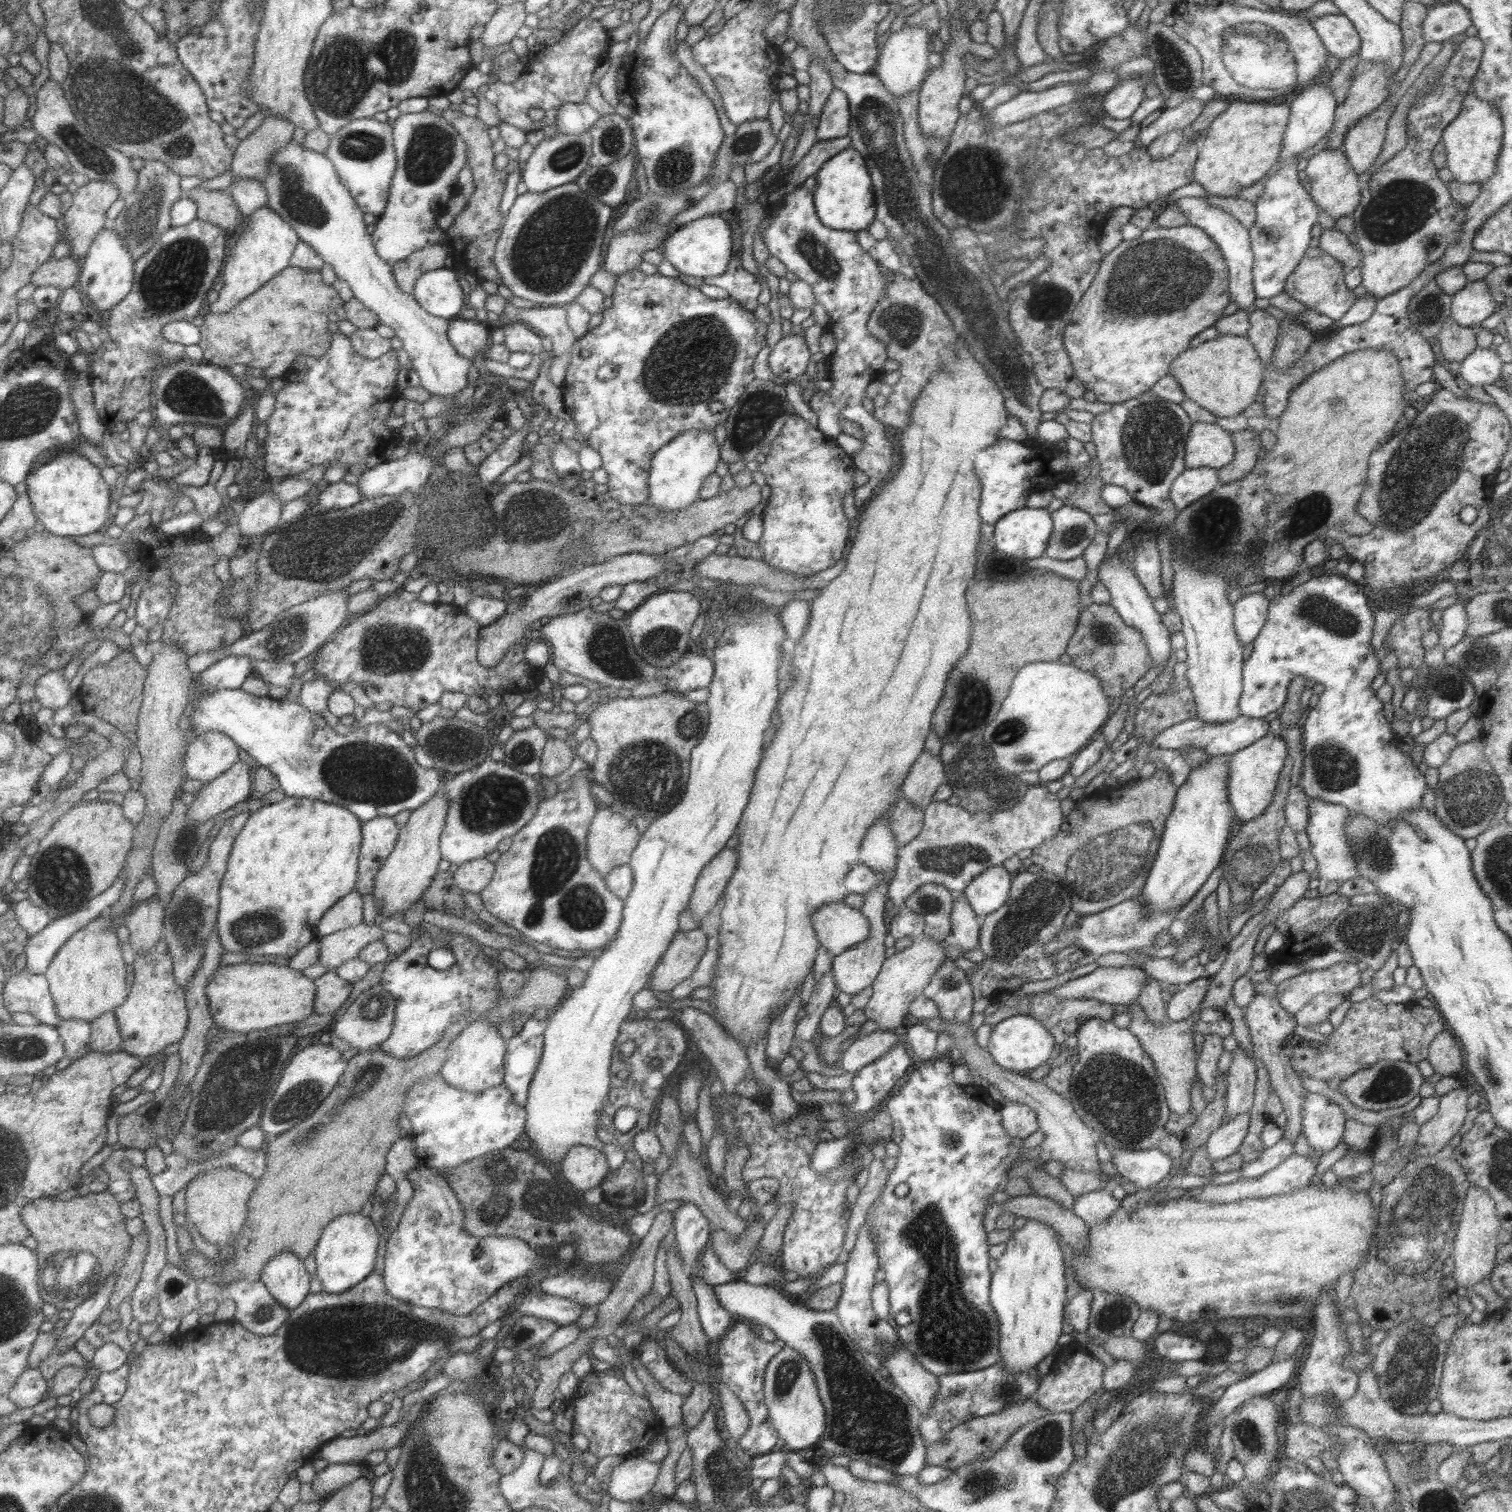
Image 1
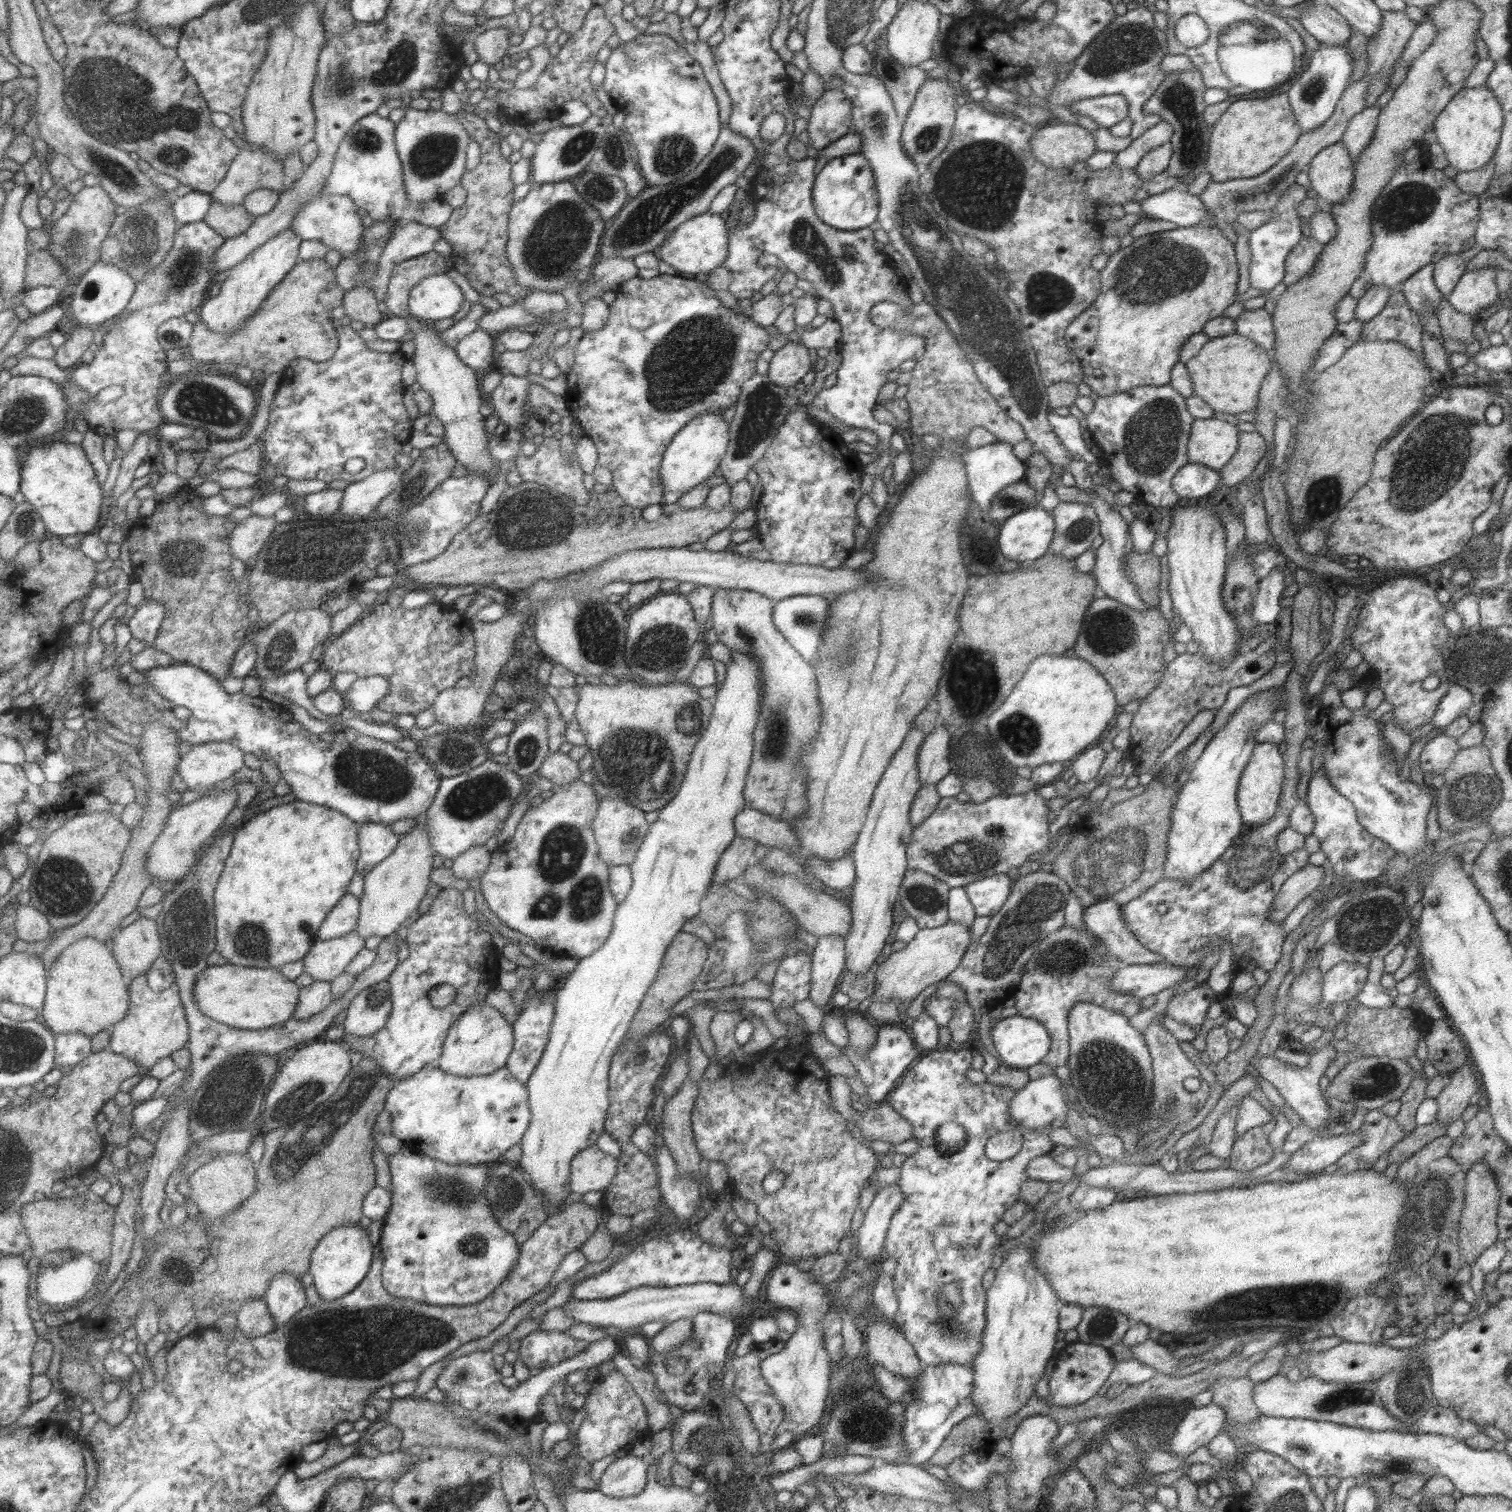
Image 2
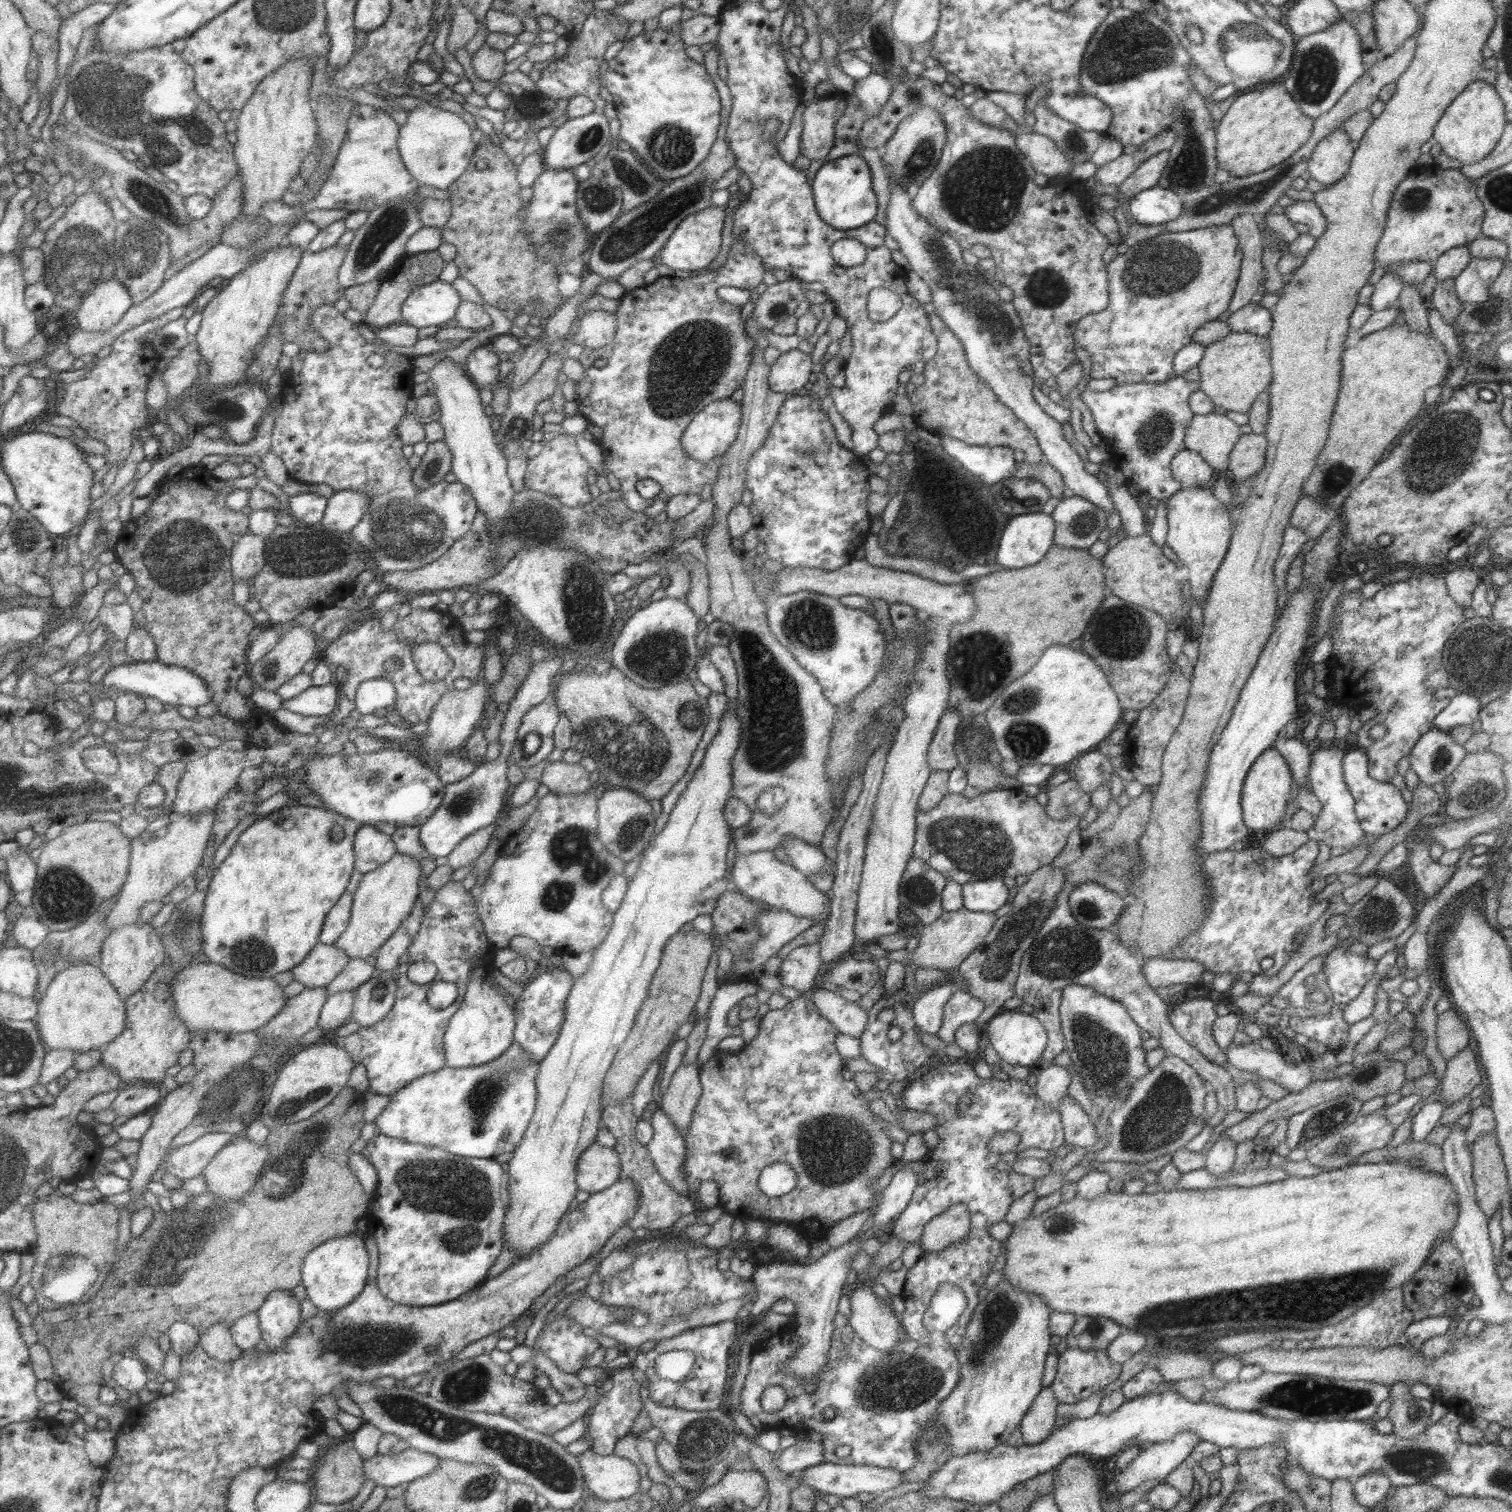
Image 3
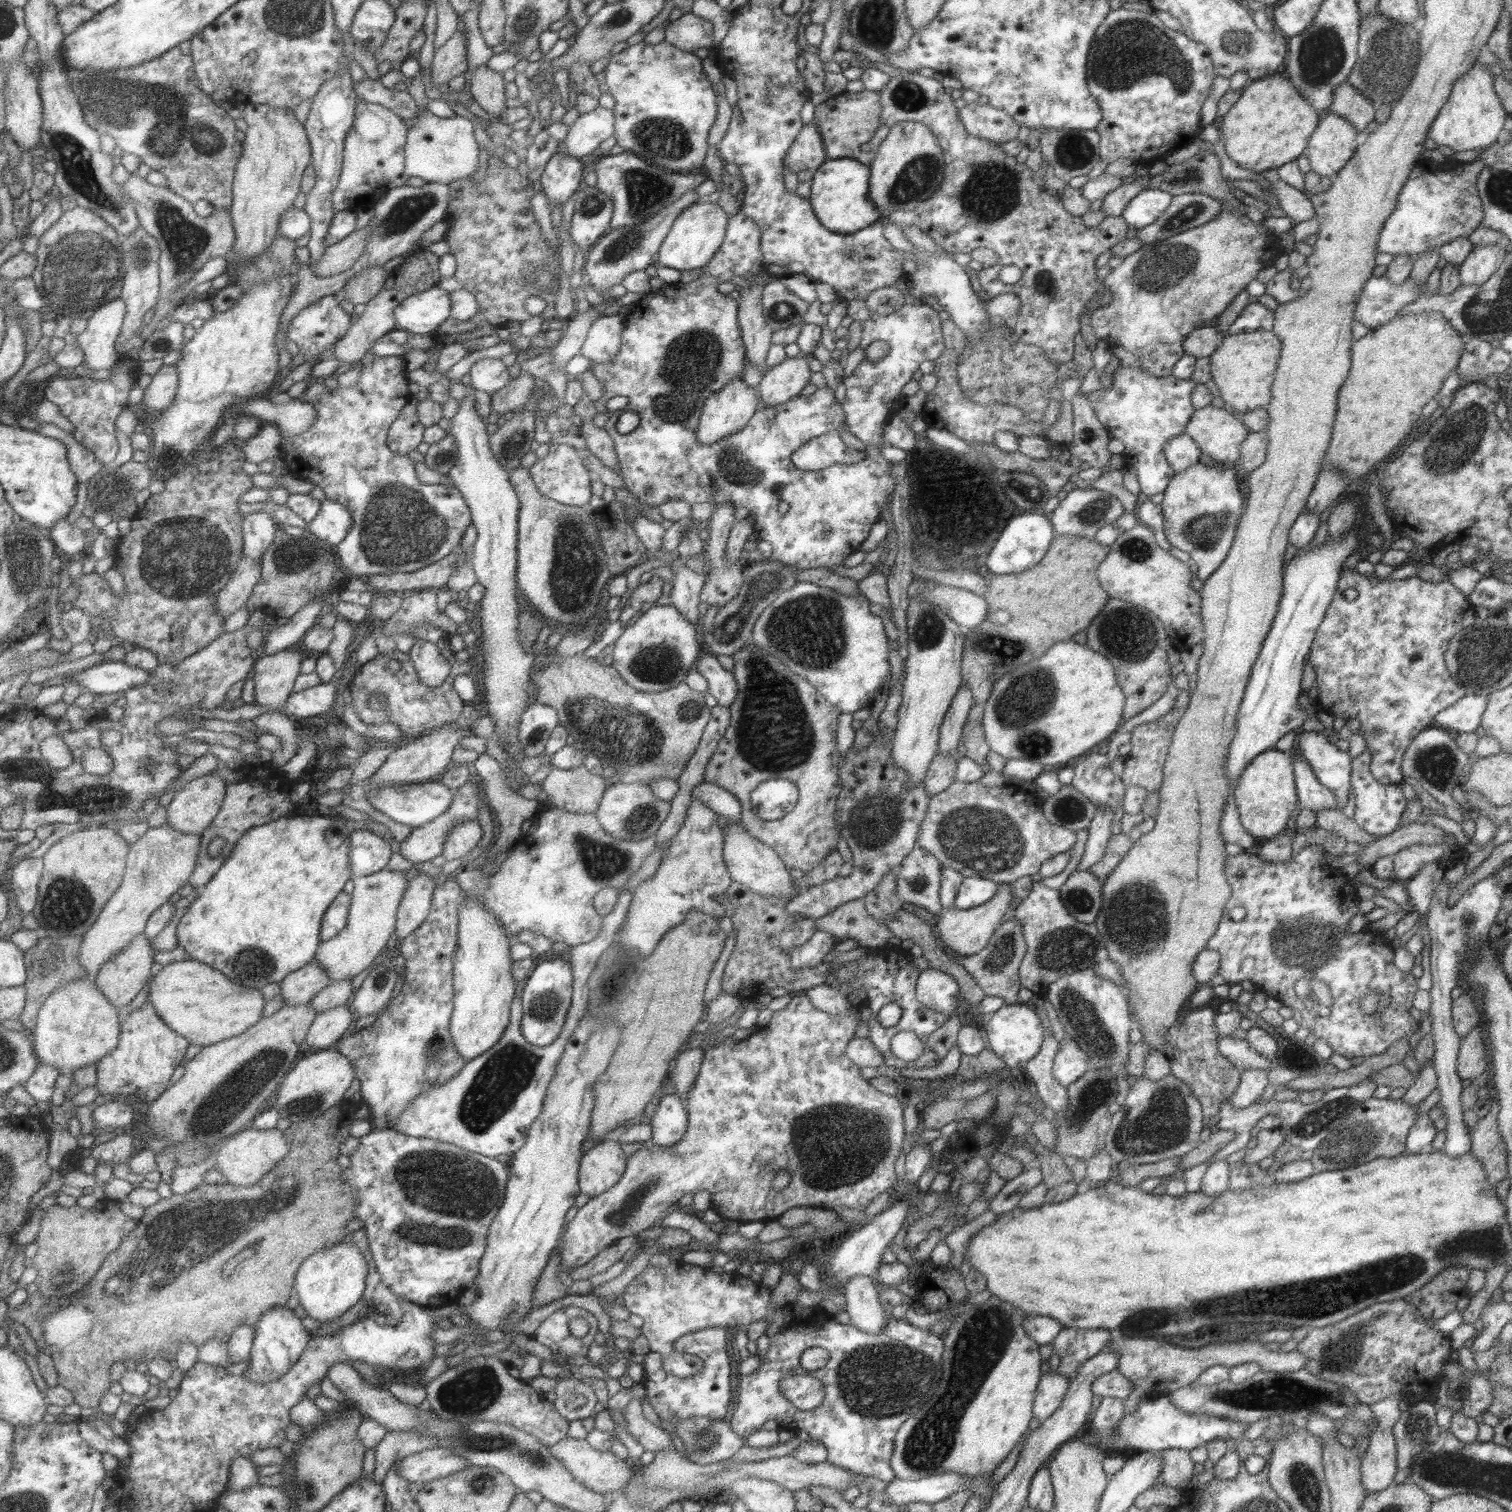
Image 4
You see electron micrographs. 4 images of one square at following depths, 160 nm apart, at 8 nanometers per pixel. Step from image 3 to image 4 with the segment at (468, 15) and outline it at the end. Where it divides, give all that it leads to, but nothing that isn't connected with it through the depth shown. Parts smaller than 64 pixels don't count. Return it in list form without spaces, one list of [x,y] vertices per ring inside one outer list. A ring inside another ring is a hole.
[[[461,26],[453,38],[435,52],[431,66],[431,79],[436,88],[441,84],[449,84],[459,74],[468,72],[468,40],[469,36]]]

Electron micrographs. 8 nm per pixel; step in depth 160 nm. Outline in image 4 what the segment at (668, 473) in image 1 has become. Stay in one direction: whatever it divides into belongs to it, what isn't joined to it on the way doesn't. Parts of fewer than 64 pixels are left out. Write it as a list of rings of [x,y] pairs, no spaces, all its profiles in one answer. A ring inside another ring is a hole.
[[[739,377],[737,380],[731,380],[717,392],[707,396],[702,410],[699,413],[699,423],[695,429],[695,440],[697,444],[715,444],[717,441],[726,442],[727,436],[739,432],[741,428],[746,427],[751,416],[757,411],[757,395],[755,387],[747,386]]]

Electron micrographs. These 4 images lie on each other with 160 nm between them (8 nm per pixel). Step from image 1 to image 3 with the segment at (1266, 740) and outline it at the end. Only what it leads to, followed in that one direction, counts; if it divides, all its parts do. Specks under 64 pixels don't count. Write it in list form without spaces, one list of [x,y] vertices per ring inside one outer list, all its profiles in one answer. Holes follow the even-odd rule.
[[[1274,747],[1267,748],[1255,759],[1244,778],[1240,796],[1243,824],[1249,831],[1268,832],[1278,828],[1284,820],[1286,804],[1290,800],[1291,777],[1288,764]]]

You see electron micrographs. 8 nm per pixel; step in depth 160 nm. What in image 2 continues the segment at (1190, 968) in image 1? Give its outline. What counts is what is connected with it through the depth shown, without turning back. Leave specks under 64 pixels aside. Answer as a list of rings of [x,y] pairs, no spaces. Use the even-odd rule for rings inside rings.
[[[1101,900],[1083,907],[1081,924],[1088,933],[1105,945],[1107,952],[1117,957],[1122,965],[1155,964],[1164,962],[1163,957],[1141,946],[1121,920],[1119,904],[1113,900]]]

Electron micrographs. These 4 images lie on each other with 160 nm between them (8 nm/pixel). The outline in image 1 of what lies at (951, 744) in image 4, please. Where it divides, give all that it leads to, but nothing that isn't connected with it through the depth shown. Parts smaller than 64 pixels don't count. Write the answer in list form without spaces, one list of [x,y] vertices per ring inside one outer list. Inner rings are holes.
[[[923,749],[901,781],[901,796],[923,809],[933,800],[935,791],[943,780],[944,764],[940,755],[931,755]]]

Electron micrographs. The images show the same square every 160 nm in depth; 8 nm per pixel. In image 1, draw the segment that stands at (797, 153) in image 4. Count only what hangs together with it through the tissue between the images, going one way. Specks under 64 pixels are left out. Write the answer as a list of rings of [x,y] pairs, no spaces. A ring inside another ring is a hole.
[[[833,88],[815,124],[817,140],[827,140],[847,135],[850,122],[851,117],[846,94]]]

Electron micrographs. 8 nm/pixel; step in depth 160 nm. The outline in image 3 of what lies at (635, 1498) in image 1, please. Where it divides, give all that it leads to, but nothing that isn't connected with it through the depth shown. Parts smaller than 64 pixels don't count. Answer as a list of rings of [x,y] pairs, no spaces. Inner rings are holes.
[[[591,1449],[578,1454],[586,1491],[606,1501],[633,1497],[639,1489],[640,1474],[637,1465],[614,1455],[596,1455]]]

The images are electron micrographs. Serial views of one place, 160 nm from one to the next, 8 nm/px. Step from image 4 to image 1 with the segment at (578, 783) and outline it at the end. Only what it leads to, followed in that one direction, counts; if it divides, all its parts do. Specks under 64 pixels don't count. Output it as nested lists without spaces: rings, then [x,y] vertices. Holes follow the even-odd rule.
[[[548,737],[542,748],[540,774],[542,777],[553,777],[569,768],[574,751],[566,741]]]

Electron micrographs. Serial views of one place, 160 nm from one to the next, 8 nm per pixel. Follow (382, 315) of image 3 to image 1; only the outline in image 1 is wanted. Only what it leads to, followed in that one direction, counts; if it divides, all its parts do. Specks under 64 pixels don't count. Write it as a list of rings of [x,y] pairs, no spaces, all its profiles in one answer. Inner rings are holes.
[[[430,244],[423,250],[414,252],[413,255],[394,265],[398,285],[403,292],[413,293],[419,278],[430,270],[445,268],[445,260],[447,252],[443,244]]]

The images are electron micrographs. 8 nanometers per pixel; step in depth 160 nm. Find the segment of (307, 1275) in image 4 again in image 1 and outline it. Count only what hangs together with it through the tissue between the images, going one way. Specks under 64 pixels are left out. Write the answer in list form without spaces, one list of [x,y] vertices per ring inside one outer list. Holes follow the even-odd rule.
[[[344,1214],[338,1216],[325,1229],[323,1236],[318,1240],[318,1246],[314,1250],[314,1258],[317,1264],[315,1276],[322,1280],[324,1290],[327,1293],[346,1293],[357,1284],[362,1283],[375,1269],[379,1258],[379,1246],[381,1246],[381,1225],[374,1222],[371,1216],[361,1214]]]

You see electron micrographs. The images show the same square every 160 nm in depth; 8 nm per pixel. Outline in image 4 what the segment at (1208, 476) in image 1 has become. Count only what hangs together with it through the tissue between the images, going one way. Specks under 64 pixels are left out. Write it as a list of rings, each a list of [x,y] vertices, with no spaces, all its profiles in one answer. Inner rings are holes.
[[[1181,433],[1166,441],[1167,444],[1163,446],[1163,455],[1175,473],[1198,463],[1201,456],[1200,450],[1190,436]]]

